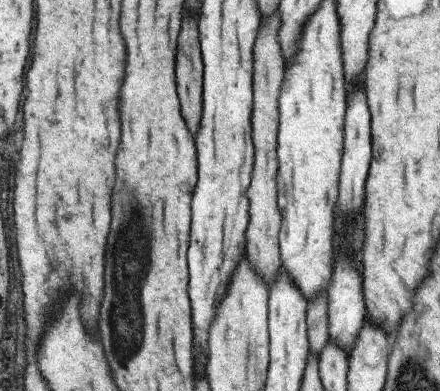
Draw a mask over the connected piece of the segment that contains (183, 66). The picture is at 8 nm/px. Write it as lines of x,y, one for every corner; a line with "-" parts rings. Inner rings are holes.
183,18
181,24
175,54
175,84
185,126
195,134
201,116
201,56
195,18

